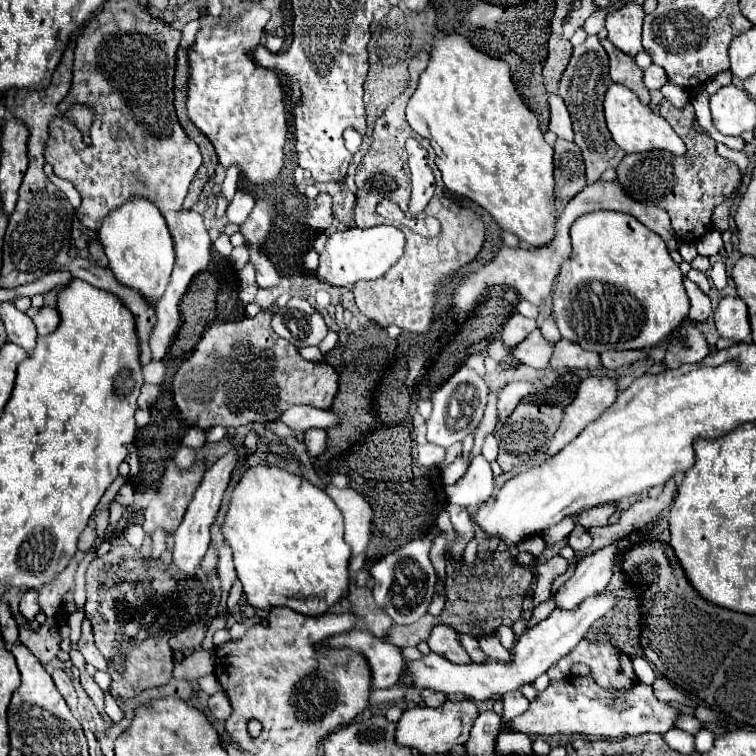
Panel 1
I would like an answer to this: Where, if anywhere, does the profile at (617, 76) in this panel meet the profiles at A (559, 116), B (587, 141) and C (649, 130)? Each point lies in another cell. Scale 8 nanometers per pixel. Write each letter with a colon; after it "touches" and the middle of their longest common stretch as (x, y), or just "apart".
A: apart
B: touches (608, 60)
C: touches (632, 91)

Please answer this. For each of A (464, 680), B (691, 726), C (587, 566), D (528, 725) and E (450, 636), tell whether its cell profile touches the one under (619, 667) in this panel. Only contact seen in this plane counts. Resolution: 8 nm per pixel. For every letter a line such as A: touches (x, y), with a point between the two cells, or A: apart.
A: touches (566, 655)
B: apart
C: apart
D: touches (610, 688)
E: apart

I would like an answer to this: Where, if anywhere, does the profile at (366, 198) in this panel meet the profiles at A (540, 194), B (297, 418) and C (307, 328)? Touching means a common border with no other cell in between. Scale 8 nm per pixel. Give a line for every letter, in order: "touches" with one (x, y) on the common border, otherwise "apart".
A: touches (410, 98)
B: apart
C: apart

